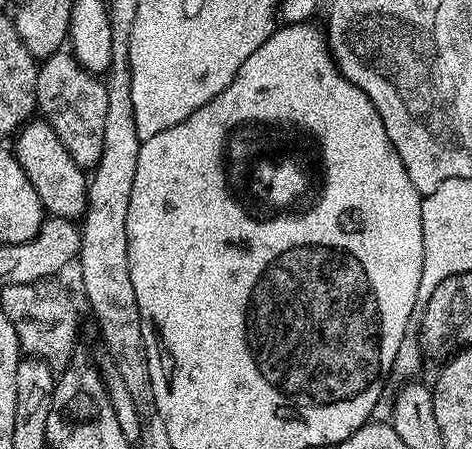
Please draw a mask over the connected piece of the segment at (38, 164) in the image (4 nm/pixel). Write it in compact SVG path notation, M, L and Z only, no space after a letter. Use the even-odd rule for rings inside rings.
M43 119L29 120L16 134L16 141L17 161L23 167L27 179L31 179L31 187L35 187L35 195L39 195L46 214L50 217L84 218L89 190L86 170L81 169L75 159L71 159L71 155L67 155L67 147L59 143L49 124Z

